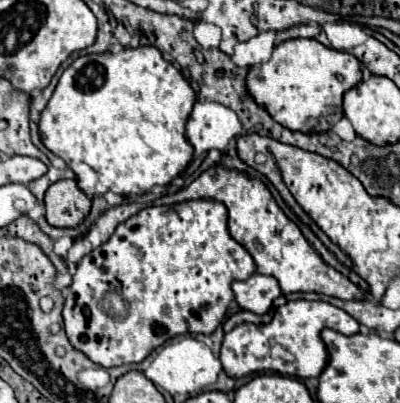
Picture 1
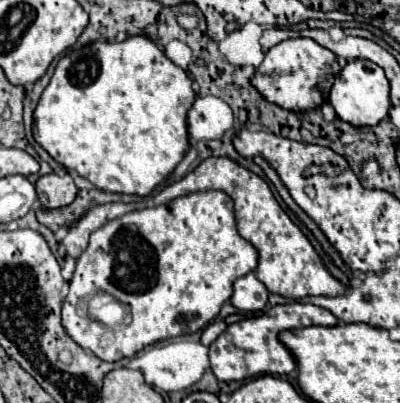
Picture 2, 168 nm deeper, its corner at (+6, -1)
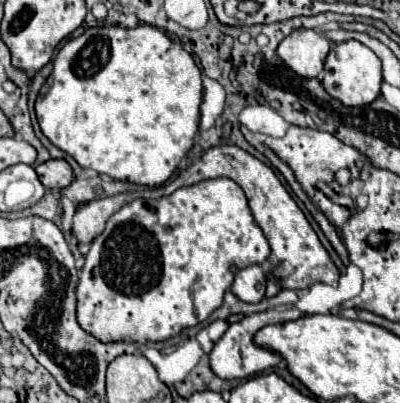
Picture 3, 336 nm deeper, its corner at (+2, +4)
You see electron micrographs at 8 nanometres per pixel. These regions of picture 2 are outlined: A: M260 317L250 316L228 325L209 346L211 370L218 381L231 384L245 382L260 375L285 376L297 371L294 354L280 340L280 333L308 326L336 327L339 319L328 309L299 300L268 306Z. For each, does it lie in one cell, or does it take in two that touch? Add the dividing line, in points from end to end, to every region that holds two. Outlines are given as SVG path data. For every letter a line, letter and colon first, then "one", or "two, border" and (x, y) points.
A: one

